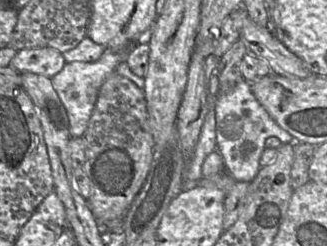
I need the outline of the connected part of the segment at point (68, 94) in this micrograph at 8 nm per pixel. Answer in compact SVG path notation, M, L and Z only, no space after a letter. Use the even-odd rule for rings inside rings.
M106 49L97 61L66 63L61 71L51 78L53 88L67 113L70 137L84 136L101 86L108 75L123 61L123 56L117 52Z

